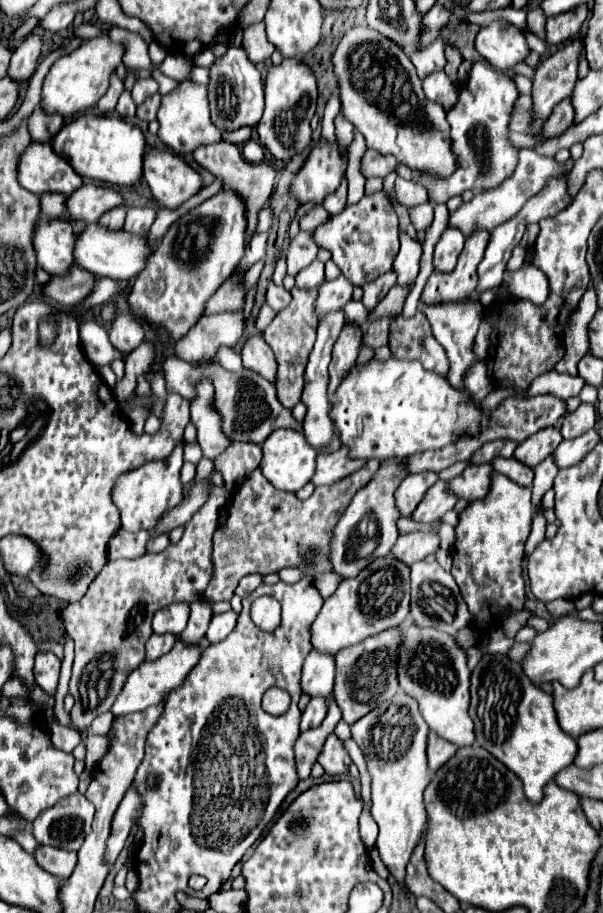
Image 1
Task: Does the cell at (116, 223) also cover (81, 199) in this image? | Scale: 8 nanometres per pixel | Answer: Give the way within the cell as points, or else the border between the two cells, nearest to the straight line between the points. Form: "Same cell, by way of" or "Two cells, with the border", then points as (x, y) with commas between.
Two cells, with the border (98, 223), (98, 220), (106, 212), (112, 211), (113, 209), (119, 207), (126, 207)

